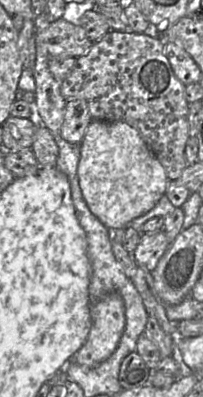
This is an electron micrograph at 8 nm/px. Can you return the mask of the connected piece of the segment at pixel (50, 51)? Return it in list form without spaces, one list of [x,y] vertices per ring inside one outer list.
[[[60,18],[50,22],[49,26],[35,33],[36,49],[44,48],[49,58],[79,58],[88,53],[93,42],[85,30],[78,25]]]

